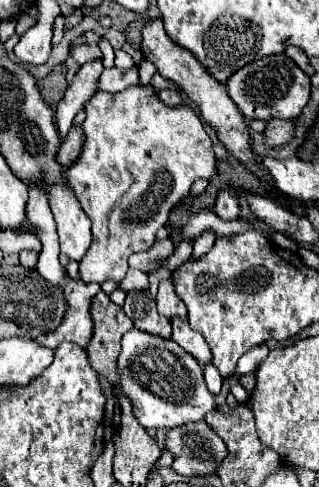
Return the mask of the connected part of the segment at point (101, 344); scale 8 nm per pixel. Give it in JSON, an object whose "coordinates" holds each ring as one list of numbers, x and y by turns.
{"coordinates":[[98,292,92,300,92,320,94,336,86,350,88,360,94,370,104,374,112,382,112,374,116,374,116,356,120,350,122,332,126,332,134,324,104,292]]}

